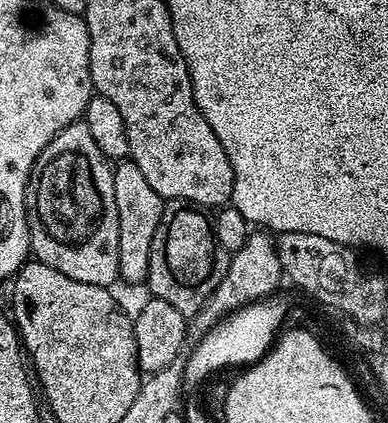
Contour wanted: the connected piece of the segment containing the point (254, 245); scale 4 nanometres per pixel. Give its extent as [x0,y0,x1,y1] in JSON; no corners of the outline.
[187,232,284,340]

